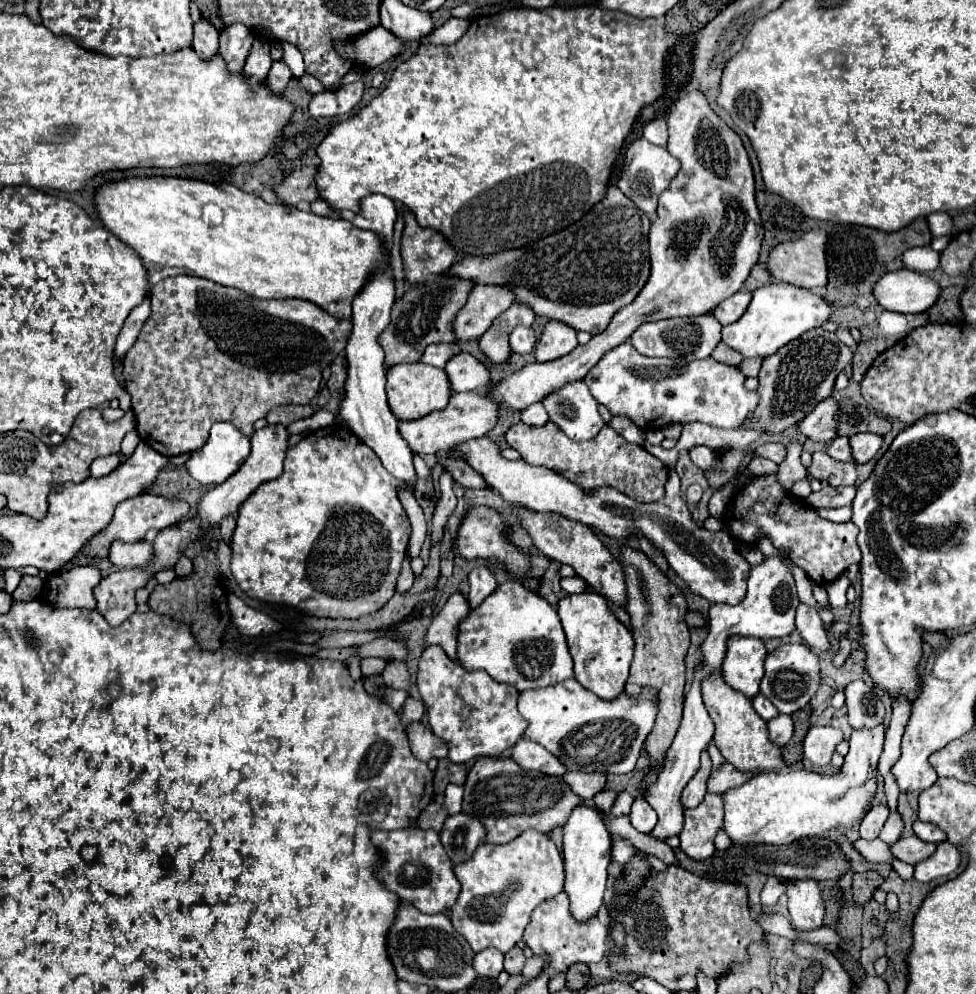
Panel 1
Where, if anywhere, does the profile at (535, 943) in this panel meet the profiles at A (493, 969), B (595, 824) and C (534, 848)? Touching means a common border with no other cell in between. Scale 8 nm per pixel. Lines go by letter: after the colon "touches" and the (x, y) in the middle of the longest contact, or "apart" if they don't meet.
A: apart
B: touches (572, 914)
C: touches (534, 908)

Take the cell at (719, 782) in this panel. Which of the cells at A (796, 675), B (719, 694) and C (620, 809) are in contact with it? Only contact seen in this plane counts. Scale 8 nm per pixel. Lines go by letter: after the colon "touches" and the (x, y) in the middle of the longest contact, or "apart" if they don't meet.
A: apart
B: touches (736, 767)
C: apart

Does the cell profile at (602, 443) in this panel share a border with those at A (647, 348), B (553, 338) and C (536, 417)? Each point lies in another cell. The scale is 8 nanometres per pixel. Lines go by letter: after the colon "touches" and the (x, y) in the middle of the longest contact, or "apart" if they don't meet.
A: apart
B: apart
C: touches (533, 425)

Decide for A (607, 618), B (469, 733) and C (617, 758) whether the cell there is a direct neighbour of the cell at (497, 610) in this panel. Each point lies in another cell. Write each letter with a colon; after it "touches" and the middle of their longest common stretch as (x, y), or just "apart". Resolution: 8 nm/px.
A: touches (565, 640)
B: touches (488, 675)
C: touches (546, 686)

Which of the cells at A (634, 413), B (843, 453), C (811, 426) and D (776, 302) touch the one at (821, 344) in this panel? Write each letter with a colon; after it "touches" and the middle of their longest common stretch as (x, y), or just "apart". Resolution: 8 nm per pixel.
A: touches (754, 408)
B: apart
C: touches (813, 409)
D: touches (791, 341)

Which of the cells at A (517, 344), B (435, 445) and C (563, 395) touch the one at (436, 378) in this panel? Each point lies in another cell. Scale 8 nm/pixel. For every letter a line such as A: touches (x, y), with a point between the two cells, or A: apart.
A: apart
B: touches (427, 413)
C: apart

